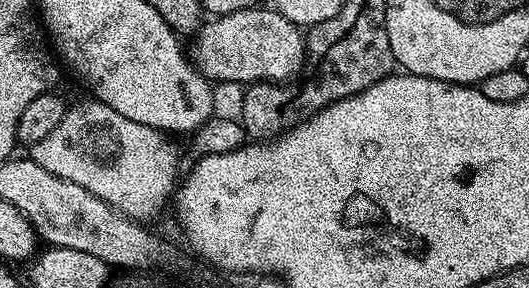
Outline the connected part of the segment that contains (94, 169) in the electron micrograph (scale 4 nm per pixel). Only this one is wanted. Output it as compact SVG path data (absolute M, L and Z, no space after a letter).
M87 99L73 108L71 105L62 122L46 138L31 145L30 159L70 182L83 184L90 194L102 198L124 216L148 222L177 187L176 148L157 128L130 122L130 118L122 118L102 101Z

